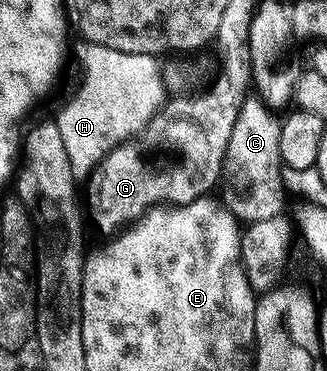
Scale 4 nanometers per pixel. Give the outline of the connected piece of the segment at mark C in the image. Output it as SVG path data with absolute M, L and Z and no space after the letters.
M258 97L246 99L239 110L228 142L227 155L241 166L248 178L248 194L245 200L232 204L235 217L251 224L281 215L284 208L286 189L282 182L279 158L279 119Z

